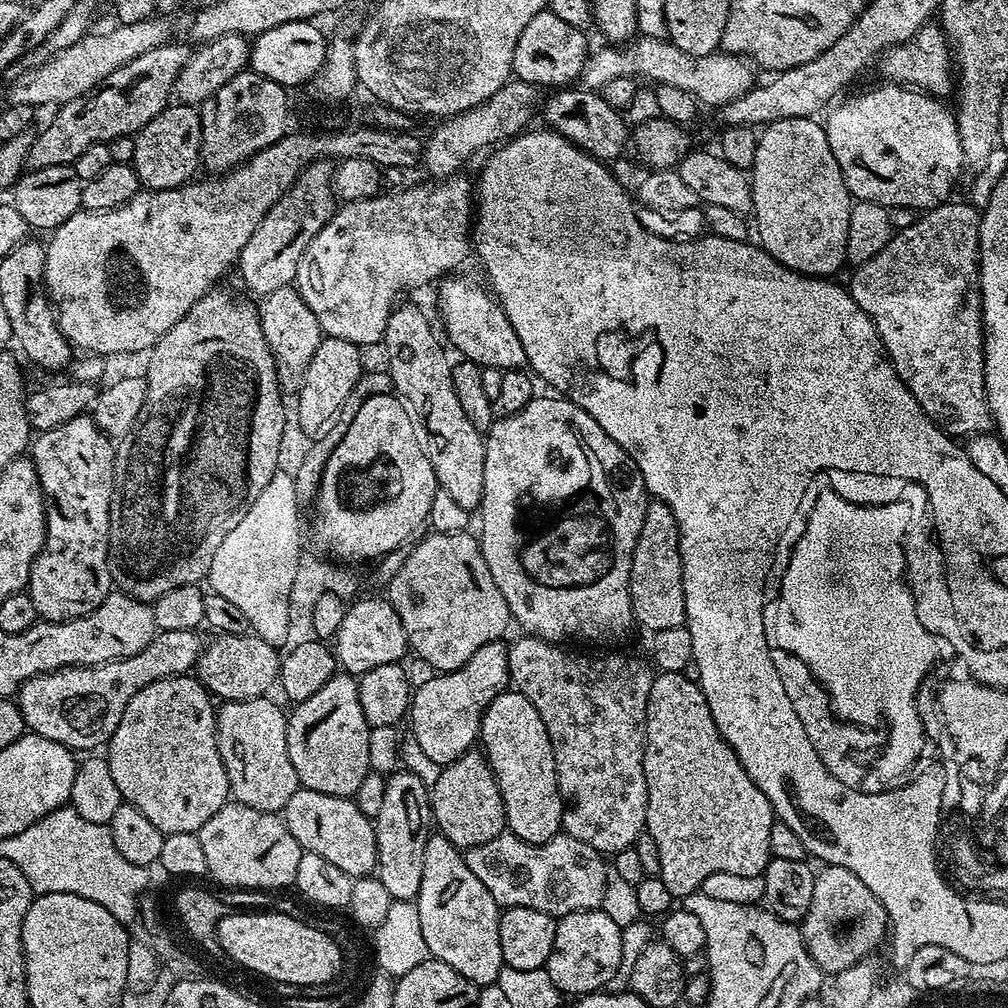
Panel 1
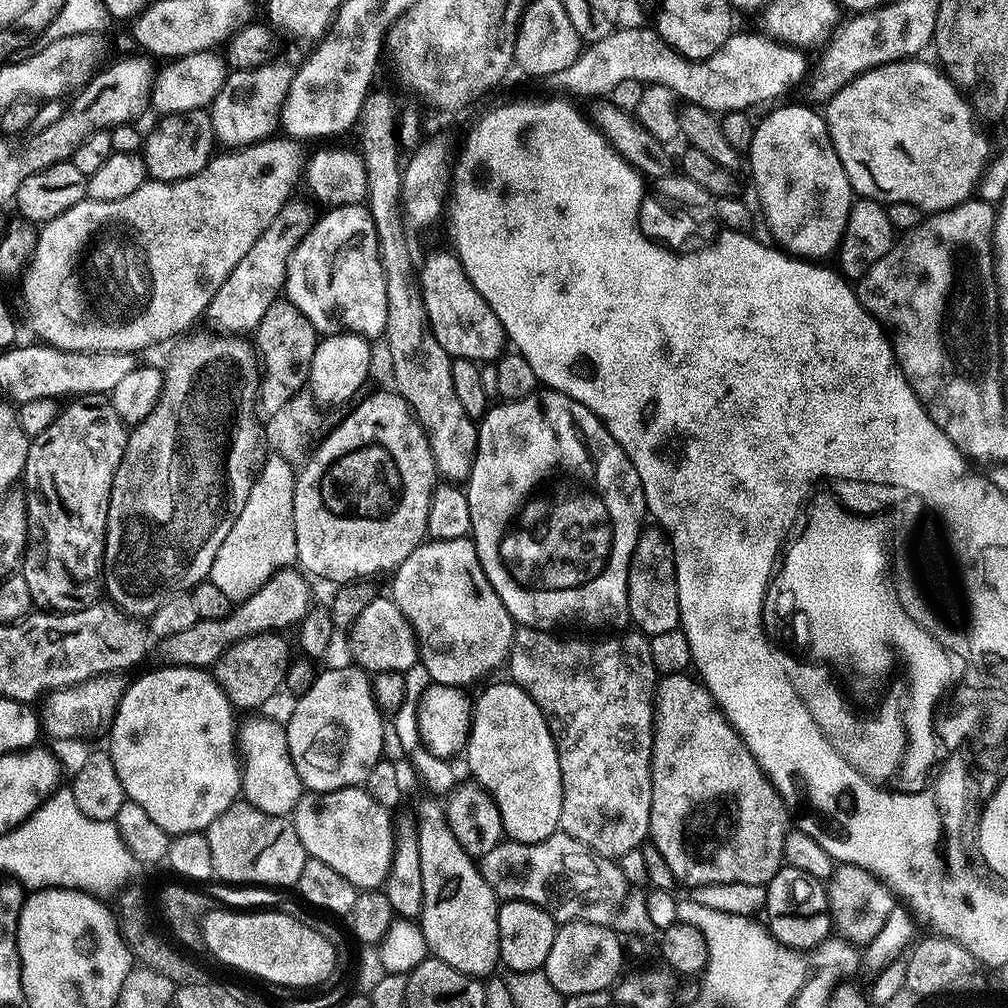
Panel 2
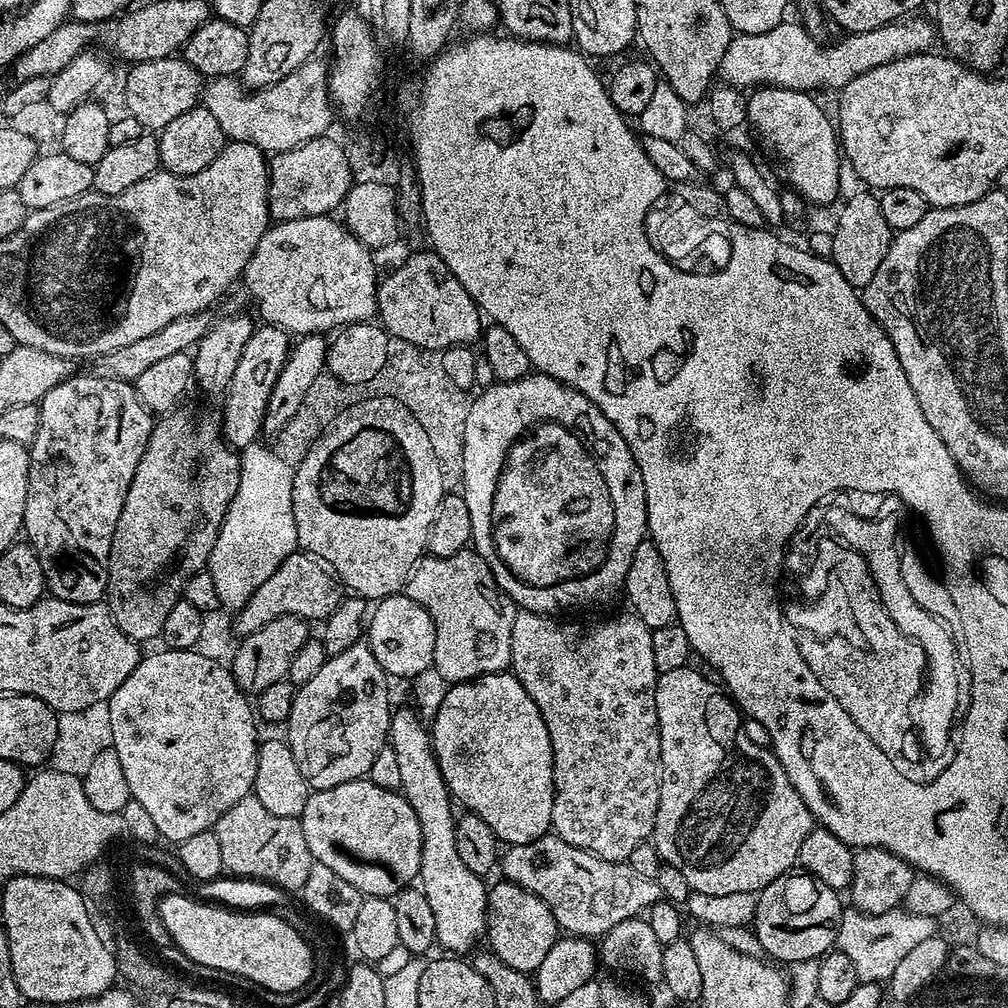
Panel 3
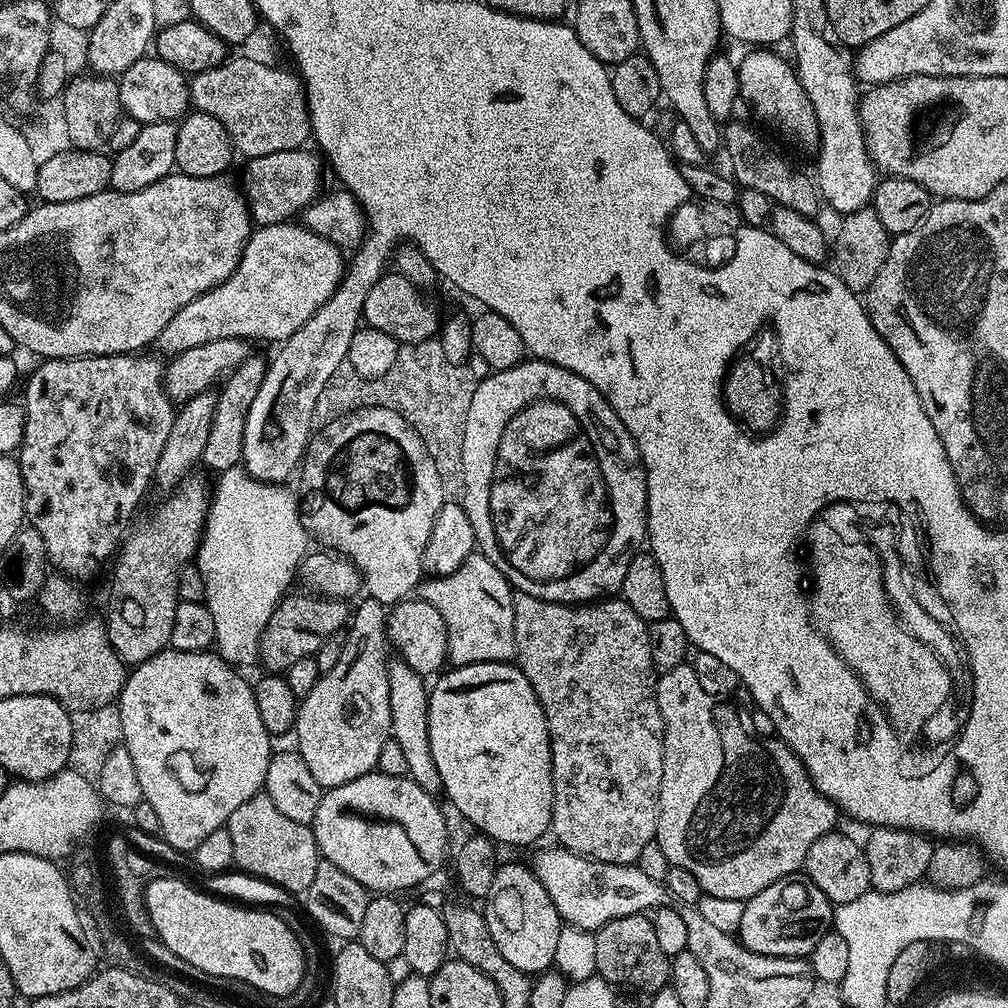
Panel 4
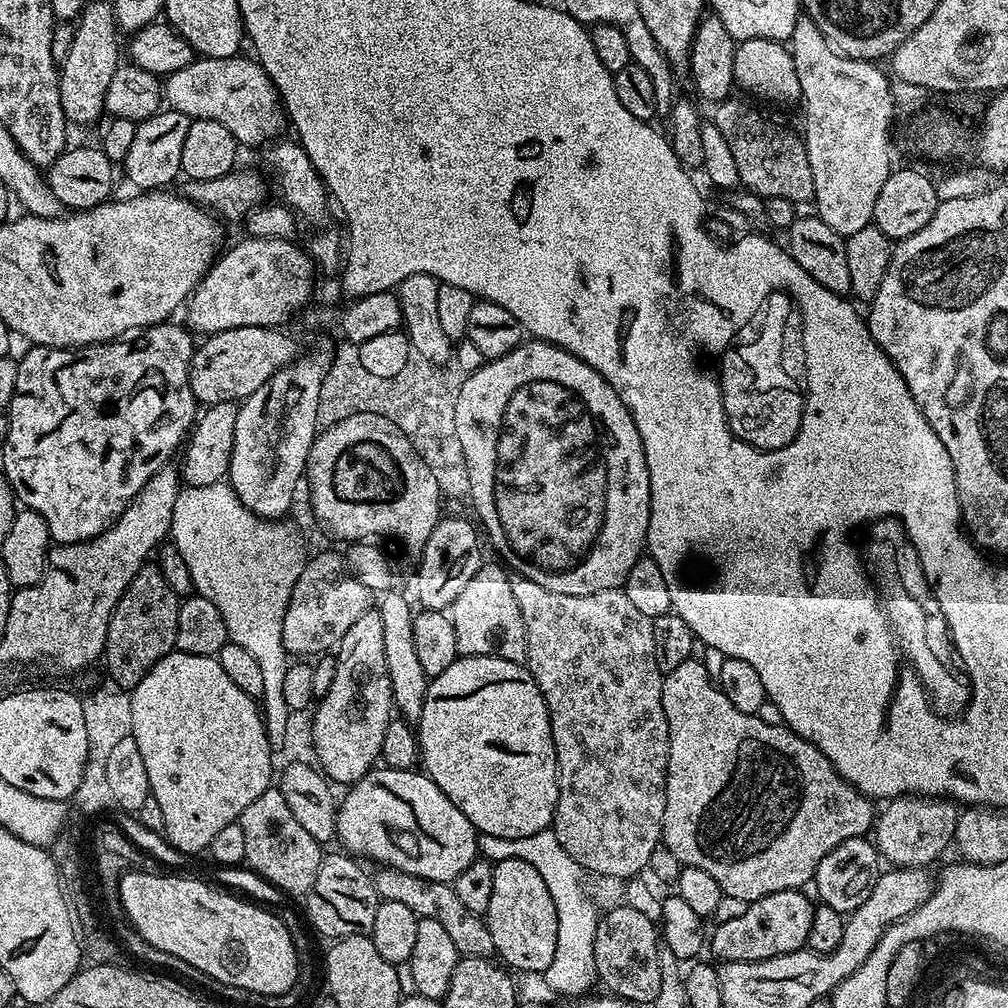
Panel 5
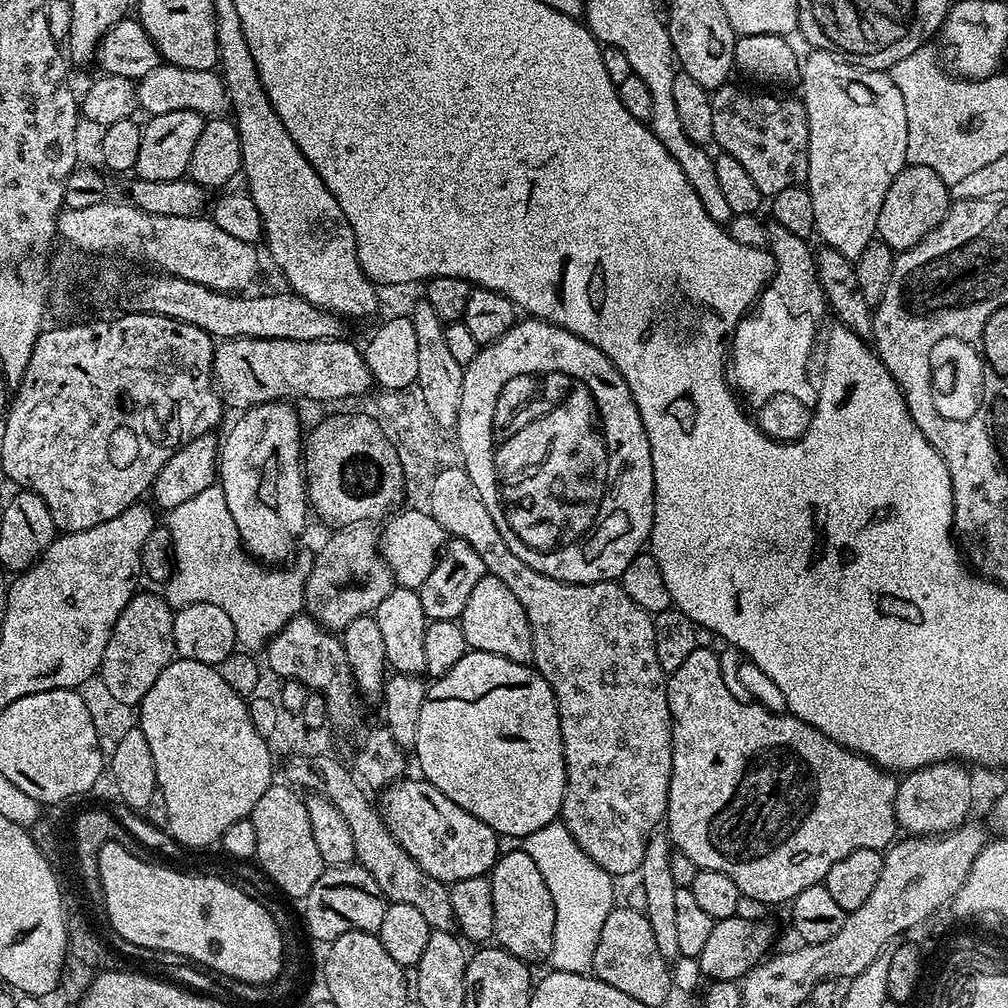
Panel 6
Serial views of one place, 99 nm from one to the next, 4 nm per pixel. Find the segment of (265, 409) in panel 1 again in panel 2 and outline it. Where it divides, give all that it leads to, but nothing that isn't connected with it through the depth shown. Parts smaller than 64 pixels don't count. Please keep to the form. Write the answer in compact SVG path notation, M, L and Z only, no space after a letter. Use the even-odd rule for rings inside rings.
M216 338L220 340L204 340L193 346L189 352L184 352L164 375L164 389L159 402L146 419L131 429L128 435L128 446L120 468L116 471L110 494L108 507L108 533L104 539L104 579L106 581L106 596L111 603L126 616L133 618L151 618L163 604L174 596L191 593L196 584L209 579L214 566L214 558L218 554L218 546L226 542L226 534L230 534L230 526L238 522L238 514L242 514L242 506L246 506L246 498L250 498L252 481L258 471L256 447L262 444L262 428L254 415L256 386L260 383L258 357L253 345L244 338Z

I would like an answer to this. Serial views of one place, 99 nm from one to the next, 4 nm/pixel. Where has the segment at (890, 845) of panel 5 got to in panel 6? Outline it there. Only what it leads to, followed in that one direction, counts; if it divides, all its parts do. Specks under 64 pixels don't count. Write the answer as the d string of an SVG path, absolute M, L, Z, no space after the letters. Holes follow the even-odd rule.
M951 759L940 760L937 764L928 764L925 768L915 768L907 773L897 783L894 798L894 814L896 823L904 828L909 837L913 836L943 836L945 832L953 832L969 819L968 811L973 811L972 796L970 794L971 771L963 763L953 762Z

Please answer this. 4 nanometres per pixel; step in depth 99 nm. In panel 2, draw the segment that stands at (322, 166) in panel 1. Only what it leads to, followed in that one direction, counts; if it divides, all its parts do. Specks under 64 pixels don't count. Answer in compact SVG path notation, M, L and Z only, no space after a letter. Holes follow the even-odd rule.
M296 203L285 204L278 218L270 222L262 238L258 238L258 242L246 252L246 258L242 258L242 262L230 270L226 282L222 282L218 294L214 294L206 313L206 321L210 327L220 331L217 333L251 333L262 322L262 314L266 314L266 310L270 310L272 303L281 295L288 258L314 223L311 210Z

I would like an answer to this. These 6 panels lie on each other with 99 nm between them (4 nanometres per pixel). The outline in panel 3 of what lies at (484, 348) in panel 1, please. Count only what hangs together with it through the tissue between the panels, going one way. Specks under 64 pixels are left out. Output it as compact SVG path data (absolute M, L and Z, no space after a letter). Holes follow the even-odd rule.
M425 250L416 252L409 260L404 260L388 277L381 279L376 286L376 316L378 323L389 337L405 339L414 347L428 354L439 354L445 348L459 344L475 345L482 336L482 313L471 294L464 289L462 282L454 278L452 271L442 262L437 252Z

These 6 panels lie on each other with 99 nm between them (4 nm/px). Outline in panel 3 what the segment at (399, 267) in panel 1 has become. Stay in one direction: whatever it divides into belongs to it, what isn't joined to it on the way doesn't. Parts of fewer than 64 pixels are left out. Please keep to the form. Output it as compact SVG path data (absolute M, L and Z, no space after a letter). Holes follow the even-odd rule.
M326 215L282 220L273 223L258 242L250 262L244 268L242 284L248 287L263 323L301 337L328 334L343 328L345 324L362 324L376 316L378 275L376 264L372 261L373 253L339 219L332 219L336 218Z

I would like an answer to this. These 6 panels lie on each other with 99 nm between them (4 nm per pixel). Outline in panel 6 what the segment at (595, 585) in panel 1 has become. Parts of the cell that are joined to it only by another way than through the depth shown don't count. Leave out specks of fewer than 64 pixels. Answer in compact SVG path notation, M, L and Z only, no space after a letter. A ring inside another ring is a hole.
M524 318L506 330L502 338L483 345L476 357L464 366L462 398L454 435L460 443L458 456L460 452L464 459L462 467L470 474L470 482L478 486L482 502L486 502L486 510L490 510L490 518L494 518L498 534L502 534L502 542L506 542L506 546L510 546L510 550L514 550L514 554L526 562L526 566L534 566L538 574L546 574L571 584L593 584L607 580L616 582L626 566L630 566L633 558L649 543L654 522L654 466L650 458L650 442L646 438L646 426L642 426L642 418L630 394L630 386L626 386L622 374L618 374L614 362L610 362L610 358L606 358L598 346L578 338L578 334L545 320Z

